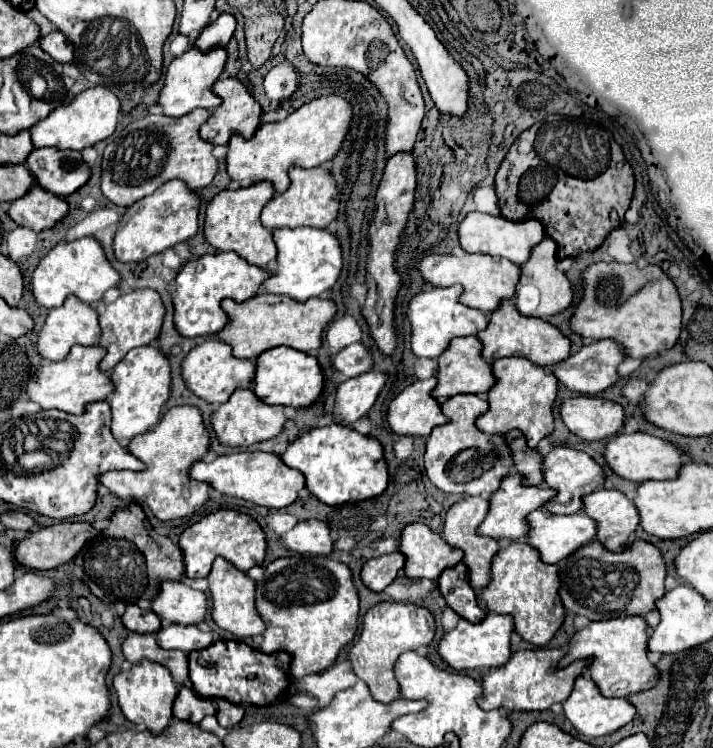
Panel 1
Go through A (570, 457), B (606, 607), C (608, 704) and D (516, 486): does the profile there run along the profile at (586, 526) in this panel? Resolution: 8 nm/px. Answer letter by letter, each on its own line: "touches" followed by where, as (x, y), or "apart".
A: touches (561, 514)
B: touches (575, 550)
C: apart
D: touches (528, 521)

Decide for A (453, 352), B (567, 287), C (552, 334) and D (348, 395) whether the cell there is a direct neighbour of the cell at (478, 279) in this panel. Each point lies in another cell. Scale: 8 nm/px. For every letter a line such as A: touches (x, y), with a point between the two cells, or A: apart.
A: apart
B: touches (517, 282)
C: touches (500, 305)
D: apart

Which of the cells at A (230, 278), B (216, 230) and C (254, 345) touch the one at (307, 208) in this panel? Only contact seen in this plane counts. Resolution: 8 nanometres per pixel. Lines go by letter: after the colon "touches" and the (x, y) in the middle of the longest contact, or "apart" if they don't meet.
A: apart
B: touches (261, 212)
C: apart

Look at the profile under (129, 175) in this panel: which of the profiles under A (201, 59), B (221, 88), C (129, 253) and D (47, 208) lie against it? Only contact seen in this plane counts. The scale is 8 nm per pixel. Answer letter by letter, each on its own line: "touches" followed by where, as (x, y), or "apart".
A: touches (190, 111)
B: touches (199, 132)
C: touches (162, 185)
D: apart

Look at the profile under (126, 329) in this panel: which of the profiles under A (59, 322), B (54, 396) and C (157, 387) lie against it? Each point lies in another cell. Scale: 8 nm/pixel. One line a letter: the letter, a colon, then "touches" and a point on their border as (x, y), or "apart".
A: touches (99, 327)
B: touches (101, 360)
C: touches (126, 353)

